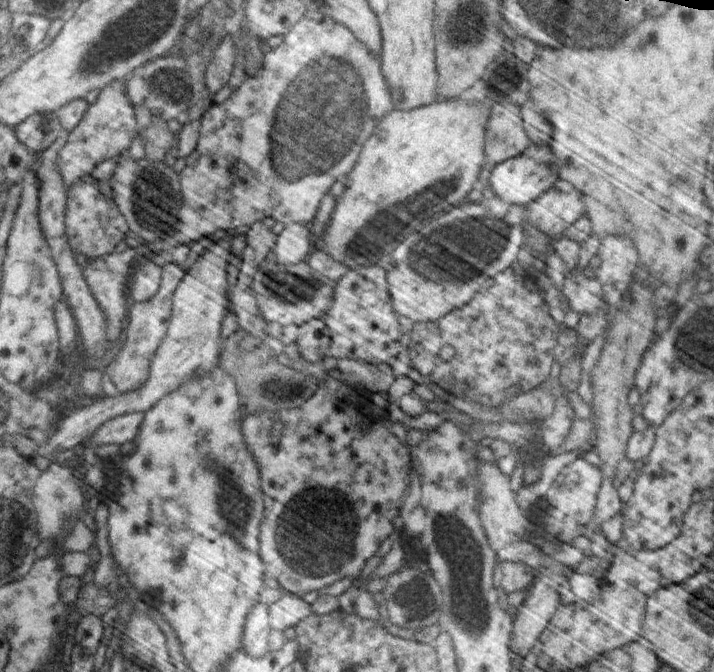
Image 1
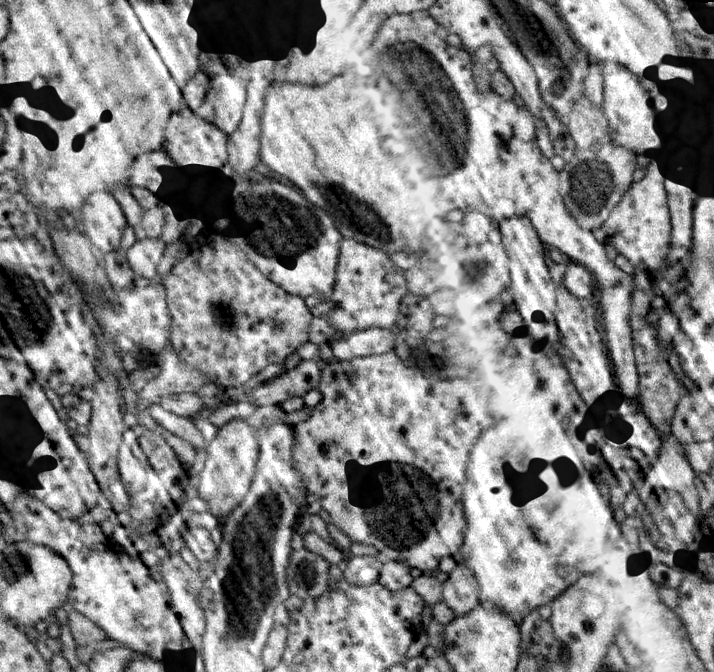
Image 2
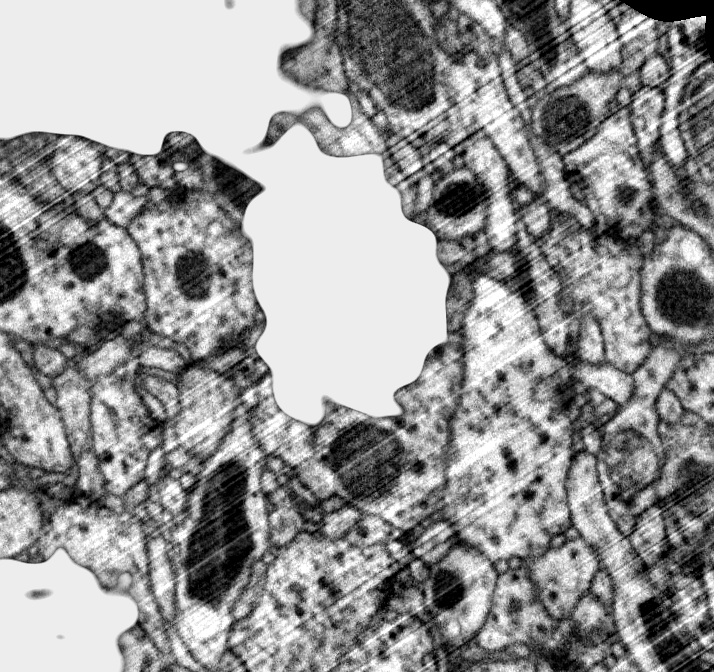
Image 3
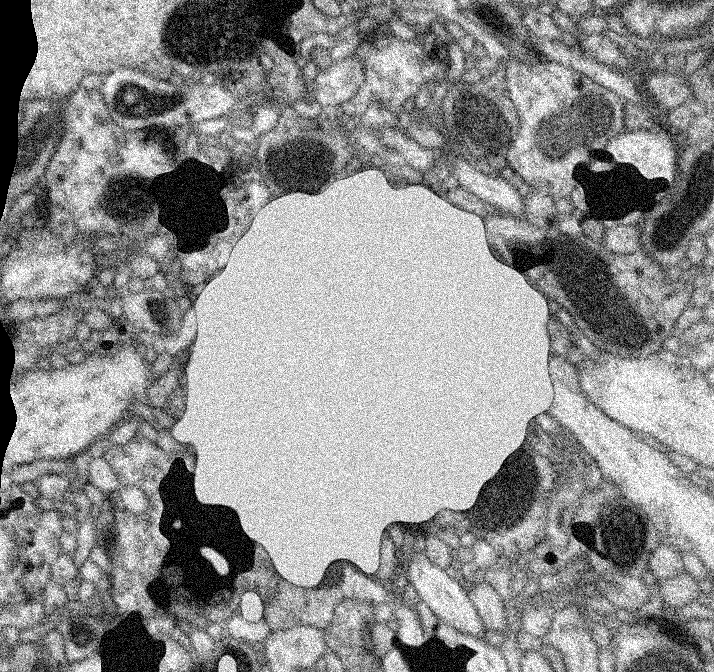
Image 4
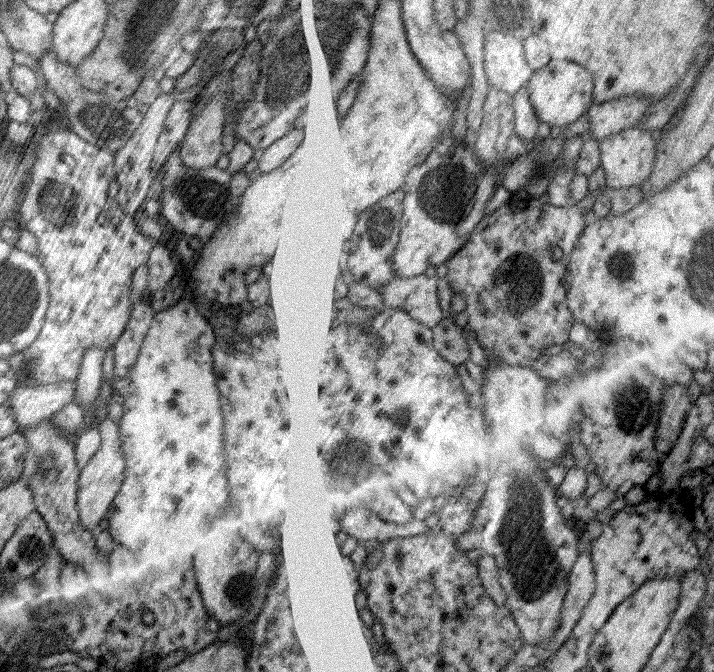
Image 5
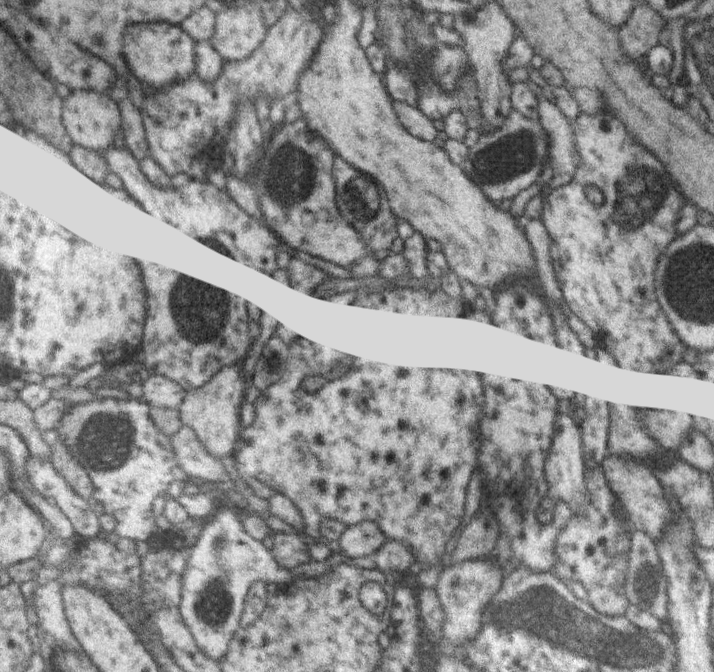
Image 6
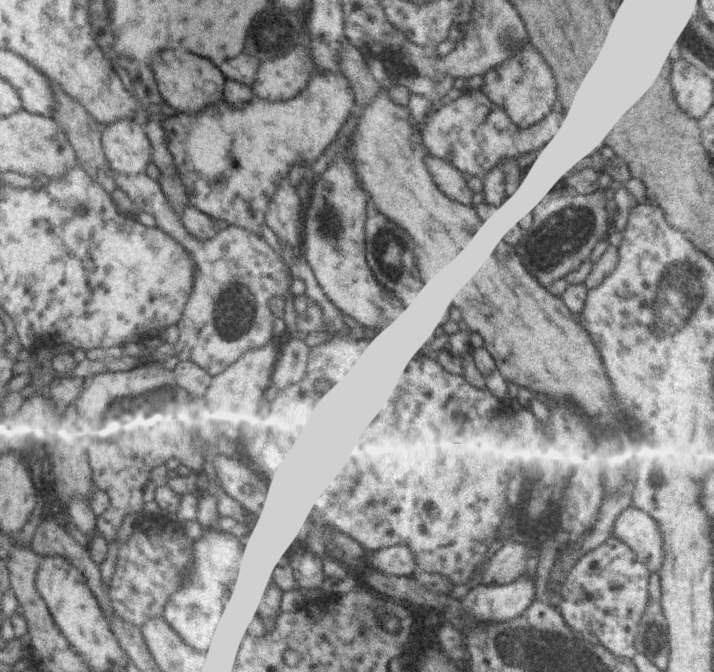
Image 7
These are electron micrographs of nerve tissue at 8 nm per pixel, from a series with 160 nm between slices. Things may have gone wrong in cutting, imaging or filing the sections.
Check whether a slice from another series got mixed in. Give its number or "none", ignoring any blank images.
4

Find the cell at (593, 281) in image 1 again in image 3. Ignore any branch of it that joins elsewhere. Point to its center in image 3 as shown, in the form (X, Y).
(125, 206)

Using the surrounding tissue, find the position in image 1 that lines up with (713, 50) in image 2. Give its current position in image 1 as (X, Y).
(19, 50)

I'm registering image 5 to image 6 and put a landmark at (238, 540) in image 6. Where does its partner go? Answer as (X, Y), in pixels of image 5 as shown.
(503, 509)

